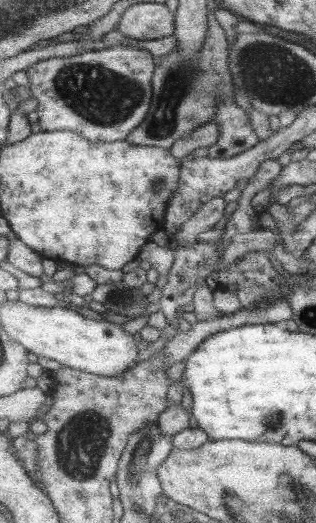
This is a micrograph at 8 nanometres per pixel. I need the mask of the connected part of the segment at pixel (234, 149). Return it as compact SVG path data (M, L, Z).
M235 100L222 102L214 121L220 124L222 135L218 144L209 148L209 157L234 158L261 143L262 139L256 131L251 114Z

